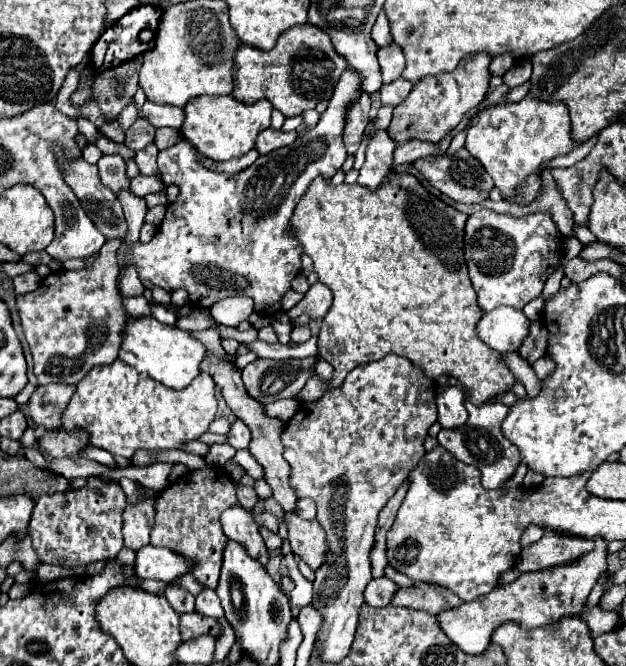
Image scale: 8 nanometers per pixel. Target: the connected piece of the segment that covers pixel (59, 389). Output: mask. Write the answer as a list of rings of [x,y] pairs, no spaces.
[[[70,384],[38,386],[28,402],[32,420],[48,430],[60,428],[60,416],[64,412],[66,404],[70,402],[74,390],[76,388]]]

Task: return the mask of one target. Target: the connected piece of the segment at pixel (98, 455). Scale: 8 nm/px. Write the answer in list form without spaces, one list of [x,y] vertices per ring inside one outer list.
[[[92,445],[83,449],[80,453],[80,457],[97,461],[98,463],[111,468],[118,466],[113,455],[104,449],[100,449]]]

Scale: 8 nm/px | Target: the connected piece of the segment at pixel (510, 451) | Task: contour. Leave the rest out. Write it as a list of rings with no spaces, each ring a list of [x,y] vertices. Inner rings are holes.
[[[466,400],[466,408],[468,408],[468,424],[464,424],[464,428],[440,430],[438,442],[442,448],[452,452],[456,458],[460,458],[464,464],[476,466],[482,472],[484,488],[500,488],[520,464],[518,448],[512,442],[508,442],[508,438],[502,434],[502,428],[500,428],[508,408],[498,402],[486,402],[482,406],[474,406],[468,400]]]

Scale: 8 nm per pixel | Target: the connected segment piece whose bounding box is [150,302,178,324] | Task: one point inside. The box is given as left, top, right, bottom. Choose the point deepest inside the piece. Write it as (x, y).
(161, 314)

